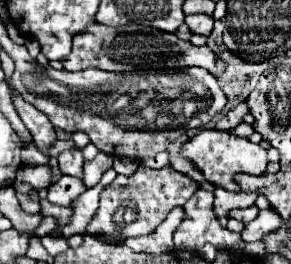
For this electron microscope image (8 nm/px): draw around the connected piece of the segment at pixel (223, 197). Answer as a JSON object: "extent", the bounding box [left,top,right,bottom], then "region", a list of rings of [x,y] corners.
{"extent":[215,188,259,216],"region":[[[215,188],[215,214],[217,216],[225,216],[227,212],[231,212],[231,208],[253,206],[257,196],[259,196],[257,192],[251,192],[251,194],[245,194],[245,192],[231,194],[231,192],[225,192],[223,188]]]}

